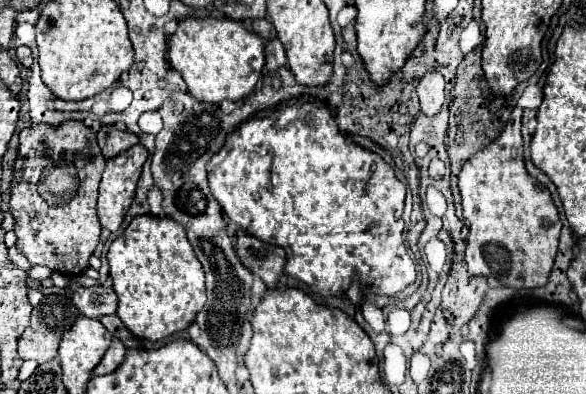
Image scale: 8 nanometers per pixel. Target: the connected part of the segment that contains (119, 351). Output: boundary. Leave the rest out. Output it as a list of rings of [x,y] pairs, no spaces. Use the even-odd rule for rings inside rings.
[[[113,339],[111,347],[107,349],[105,357],[101,359],[101,363],[95,367],[93,375],[107,375],[107,373],[113,373],[125,359],[125,345],[119,341],[119,339]]]

